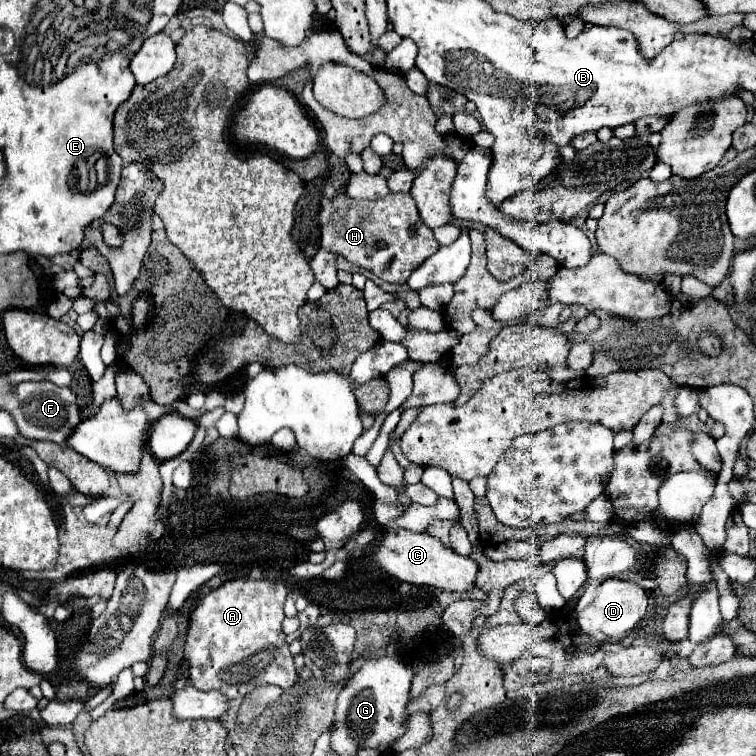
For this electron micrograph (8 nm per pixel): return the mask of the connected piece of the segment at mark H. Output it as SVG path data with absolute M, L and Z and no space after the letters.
M389 193L377 201L357 201L349 195L335 195L319 213L319 227L323 249L345 257L349 263L395 285L405 285L419 263L439 249L433 231L421 221L417 205L409 193Z

